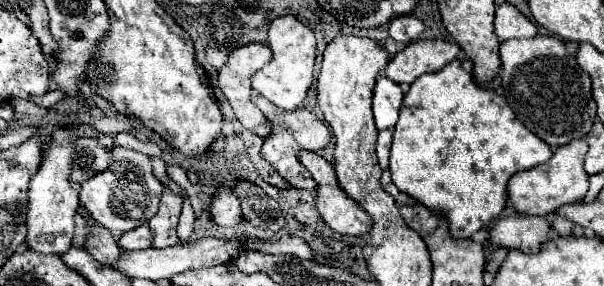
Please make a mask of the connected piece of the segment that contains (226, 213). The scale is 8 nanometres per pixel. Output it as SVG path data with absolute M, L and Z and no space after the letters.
M219 185L213 191L213 197L211 197L207 209L209 209L211 221L219 227L235 227L237 223L243 221L239 199L227 185Z

